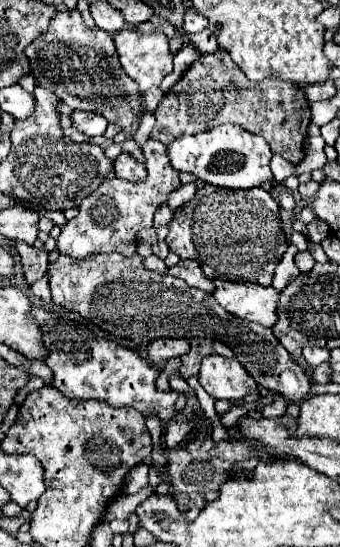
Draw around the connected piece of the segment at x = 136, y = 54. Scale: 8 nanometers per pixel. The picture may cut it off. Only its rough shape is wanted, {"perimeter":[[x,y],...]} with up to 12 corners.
{"perimeter":[[125,28],[113,40],[139,92],[173,72],[165,34]]}

